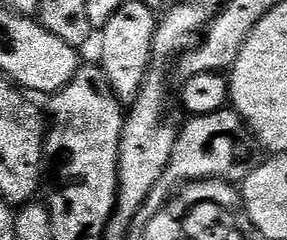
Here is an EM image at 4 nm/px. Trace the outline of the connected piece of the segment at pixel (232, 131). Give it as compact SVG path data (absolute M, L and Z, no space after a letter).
M225 108L218 112L198 114L187 120L189 122L185 126L179 127L170 164L166 164L158 184L150 188L150 196L146 196L142 204L138 215L141 223L149 222L163 206L167 206L174 192L178 191L184 183L204 179L225 179L233 184L240 184L258 165L256 138L251 128L242 121L235 110Z

